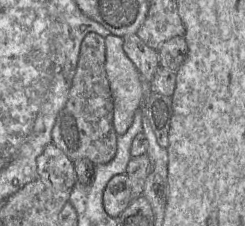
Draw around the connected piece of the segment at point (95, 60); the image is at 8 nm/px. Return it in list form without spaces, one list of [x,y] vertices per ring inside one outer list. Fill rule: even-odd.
[[[96,33],[87,34],[81,47],[76,77],[70,100],[57,115],[52,128],[52,142],[73,162],[88,159],[94,166],[110,162],[117,152],[118,134],[113,126],[113,97],[105,72],[105,39]]]

